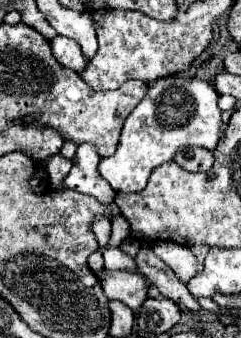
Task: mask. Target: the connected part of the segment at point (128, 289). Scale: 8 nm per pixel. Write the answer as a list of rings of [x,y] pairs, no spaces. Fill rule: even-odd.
[[[105,270],[101,286],[109,300],[121,300],[131,310],[137,310],[147,298],[147,280],[139,272]]]

